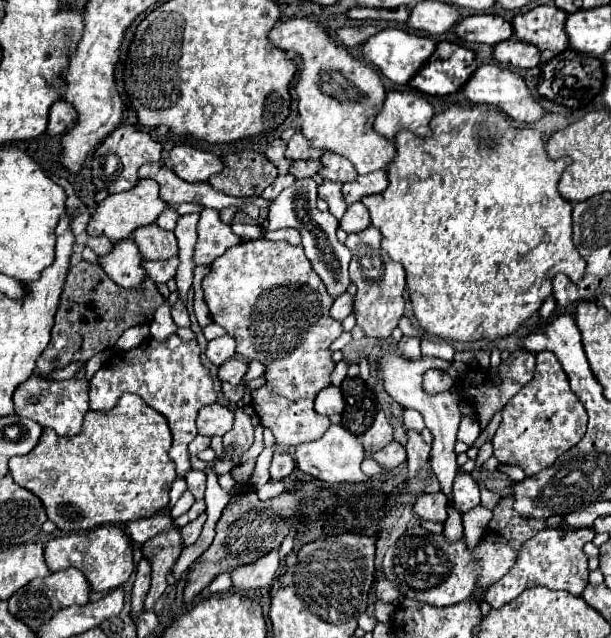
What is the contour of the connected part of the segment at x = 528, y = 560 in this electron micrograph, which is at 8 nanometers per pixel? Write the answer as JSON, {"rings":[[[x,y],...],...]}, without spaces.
{"rings":[[[567,527],[543,529],[541,533],[525,541],[525,545],[521,545],[521,553],[517,555],[513,569],[509,569],[509,573],[505,573],[505,577],[501,577],[497,585],[489,585],[489,589],[485,589],[485,601],[493,609],[501,609],[503,605],[517,599],[523,591],[537,585],[549,589],[563,589],[575,597],[581,597],[585,585],[589,583],[587,581],[589,567],[587,567],[587,555],[583,547],[585,543],[593,541],[593,537],[595,537],[593,529],[567,529]]]}

